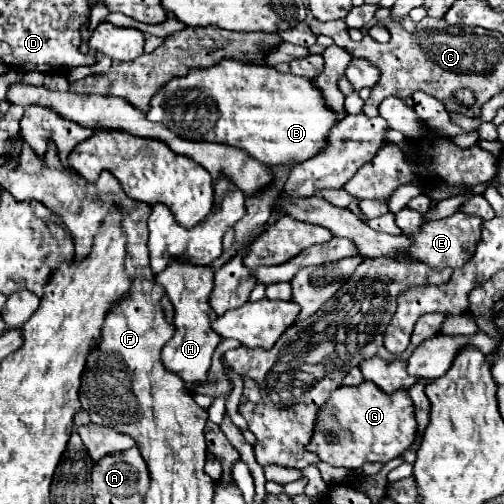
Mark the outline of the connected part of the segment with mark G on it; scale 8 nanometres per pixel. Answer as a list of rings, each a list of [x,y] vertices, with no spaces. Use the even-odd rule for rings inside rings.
[[[362,382],[358,386],[340,386],[332,392],[324,408],[328,408],[326,414],[332,415],[320,417],[318,414],[318,422],[314,424],[314,434],[306,450],[316,450],[320,460],[328,462],[330,466],[358,470],[366,462],[386,464],[388,460],[398,458],[416,438],[418,426],[412,400],[406,390],[386,394],[376,388],[376,384],[368,382]]]

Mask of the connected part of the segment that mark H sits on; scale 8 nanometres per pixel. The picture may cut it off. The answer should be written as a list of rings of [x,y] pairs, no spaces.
[[[172,262],[160,276],[156,276],[156,282],[166,290],[166,296],[174,304],[174,336],[162,348],[160,360],[164,368],[178,374],[184,380],[186,390],[194,394],[194,388],[202,386],[208,380],[212,354],[222,340],[212,330],[216,312],[212,312],[208,304],[208,296],[214,284],[214,272],[210,266],[190,266],[186,262]]]

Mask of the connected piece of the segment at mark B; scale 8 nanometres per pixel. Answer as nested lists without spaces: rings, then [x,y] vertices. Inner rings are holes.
[[[224,60],[216,68],[170,80],[154,96],[146,116],[166,124],[186,140],[242,148],[266,166],[302,164],[314,158],[328,148],[330,130],[338,122],[312,80],[276,72],[272,66],[252,68],[252,64],[236,64],[236,60]]]

